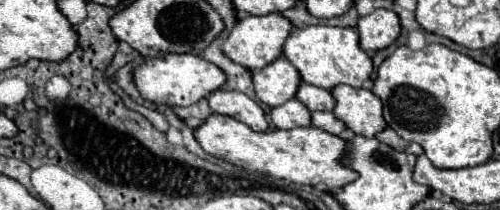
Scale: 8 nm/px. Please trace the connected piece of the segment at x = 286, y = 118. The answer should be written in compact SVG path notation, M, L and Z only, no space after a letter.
M289 99L287 103L283 103L279 107L273 107L271 123L277 129L309 127L311 125L311 113L309 113L309 109L303 103L295 101L295 99Z

